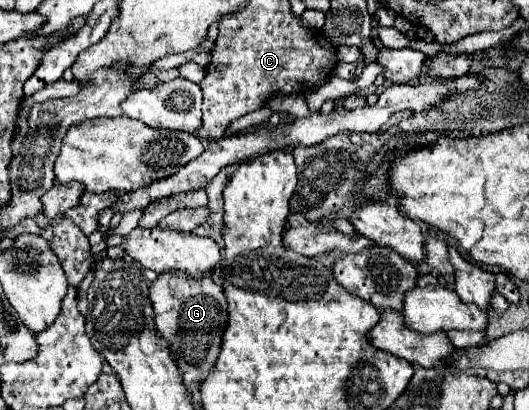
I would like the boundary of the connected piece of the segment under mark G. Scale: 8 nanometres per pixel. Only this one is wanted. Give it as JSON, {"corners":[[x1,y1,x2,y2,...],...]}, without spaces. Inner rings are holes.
{"corners":[[158,275,150,285,150,301,156,313,156,329,170,343,184,385,188,389,200,387,200,381,214,369,228,321,228,303,222,287,214,283,212,275,206,275,206,279,200,281,186,279,186,275]]}

